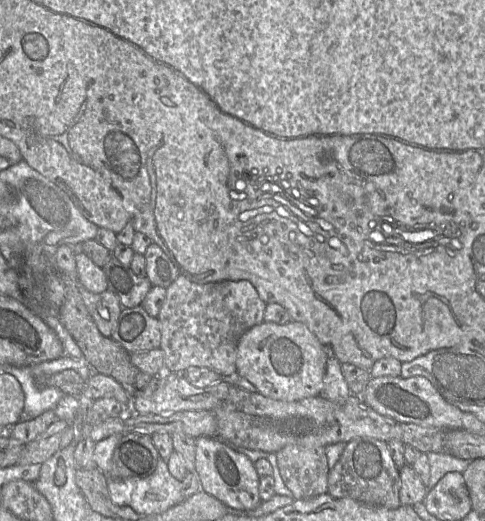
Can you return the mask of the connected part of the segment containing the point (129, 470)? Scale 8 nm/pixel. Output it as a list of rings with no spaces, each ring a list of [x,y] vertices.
[[[130,432],[121,437],[114,449],[110,476],[146,478],[155,471],[160,458],[151,435]]]

